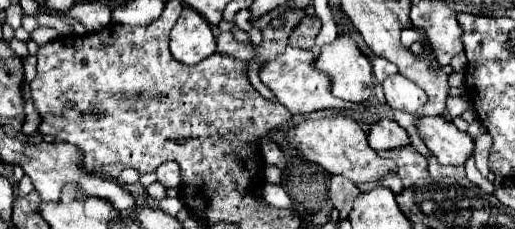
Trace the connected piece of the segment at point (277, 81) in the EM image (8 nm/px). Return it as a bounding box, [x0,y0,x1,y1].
[260,47,366,115]

